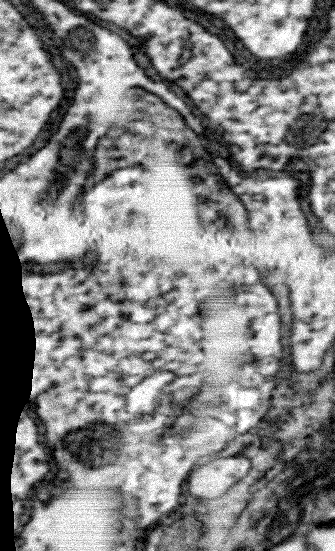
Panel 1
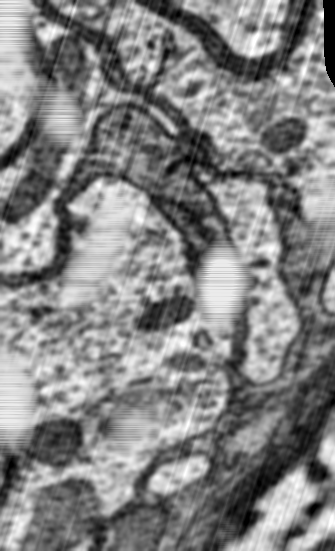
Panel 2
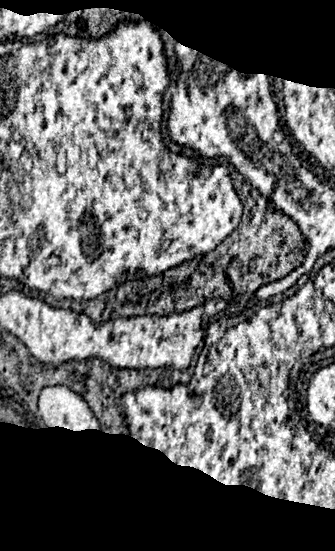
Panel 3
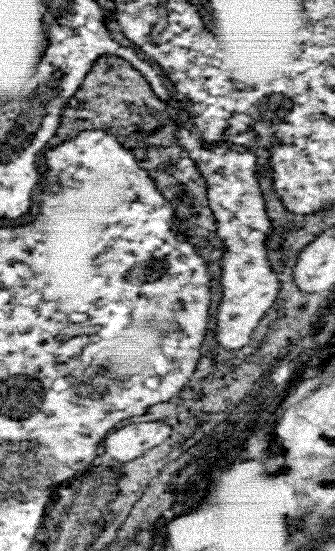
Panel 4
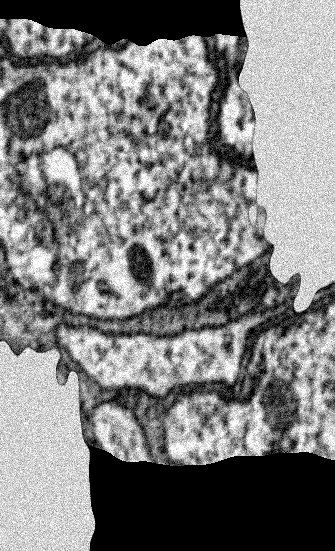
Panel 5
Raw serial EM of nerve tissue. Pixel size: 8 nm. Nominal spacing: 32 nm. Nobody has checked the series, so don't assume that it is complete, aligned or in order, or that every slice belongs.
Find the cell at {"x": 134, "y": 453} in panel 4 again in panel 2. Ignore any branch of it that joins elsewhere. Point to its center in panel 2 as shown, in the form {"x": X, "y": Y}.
{"x": 169, "y": 478}

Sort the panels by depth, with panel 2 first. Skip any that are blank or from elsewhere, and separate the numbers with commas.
2, 3, 4, 1, 5

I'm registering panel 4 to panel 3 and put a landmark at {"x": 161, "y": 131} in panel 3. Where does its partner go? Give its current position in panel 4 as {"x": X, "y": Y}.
{"x": 24, "y": 226}

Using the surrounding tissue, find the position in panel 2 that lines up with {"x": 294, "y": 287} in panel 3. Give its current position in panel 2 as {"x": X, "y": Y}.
{"x": 160, "y": 102}

